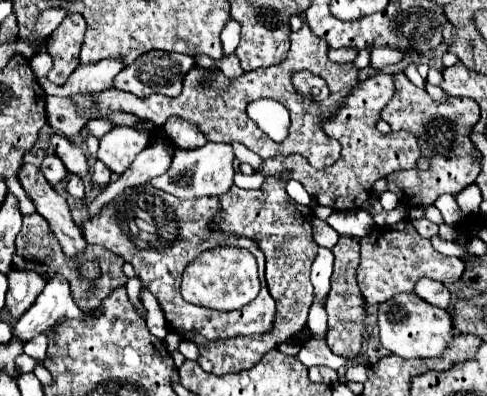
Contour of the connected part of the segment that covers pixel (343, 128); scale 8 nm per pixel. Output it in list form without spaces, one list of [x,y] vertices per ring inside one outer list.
[[[377,73],[375,77],[365,79],[365,83],[359,83],[351,91],[343,107],[337,111],[337,115],[323,125],[325,133],[337,137],[339,143],[343,145],[343,157],[335,165],[312,173],[312,166],[303,156],[301,159],[300,156],[271,157],[263,161],[261,173],[277,175],[283,179],[297,179],[319,205],[327,205],[337,211],[359,209],[367,201],[367,193],[371,193],[371,185],[377,179],[399,169],[411,169],[421,157],[419,143],[413,134],[401,130],[395,134],[384,135],[376,129],[379,113],[393,95],[397,95],[397,91],[393,87],[391,73]]]

